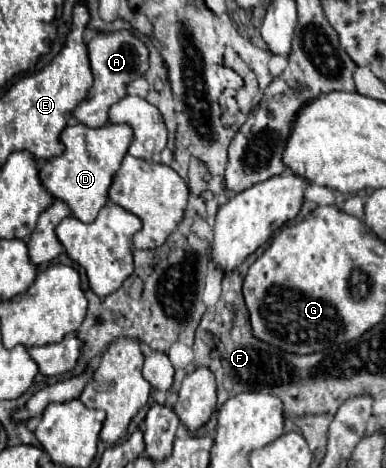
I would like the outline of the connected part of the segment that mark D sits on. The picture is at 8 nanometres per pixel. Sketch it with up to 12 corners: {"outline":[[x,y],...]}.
{"outline":[[72,123],[40,181],[90,223],[134,129]]}

